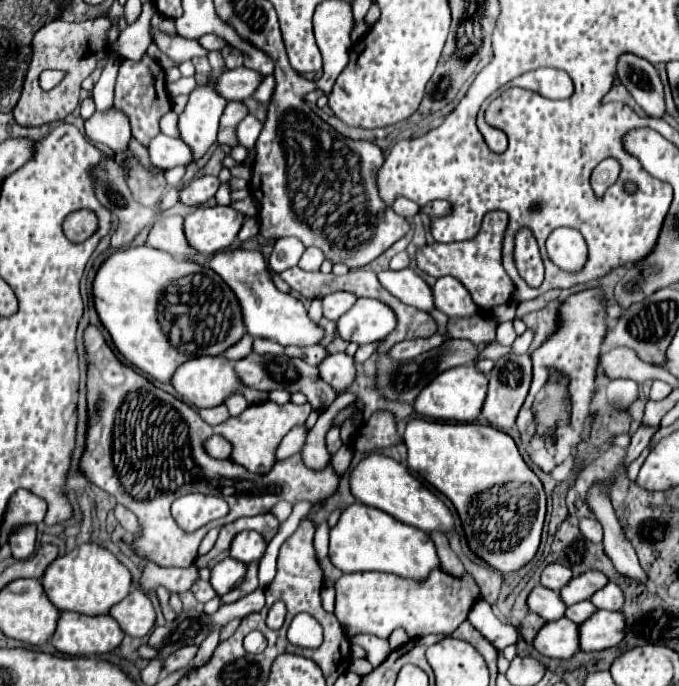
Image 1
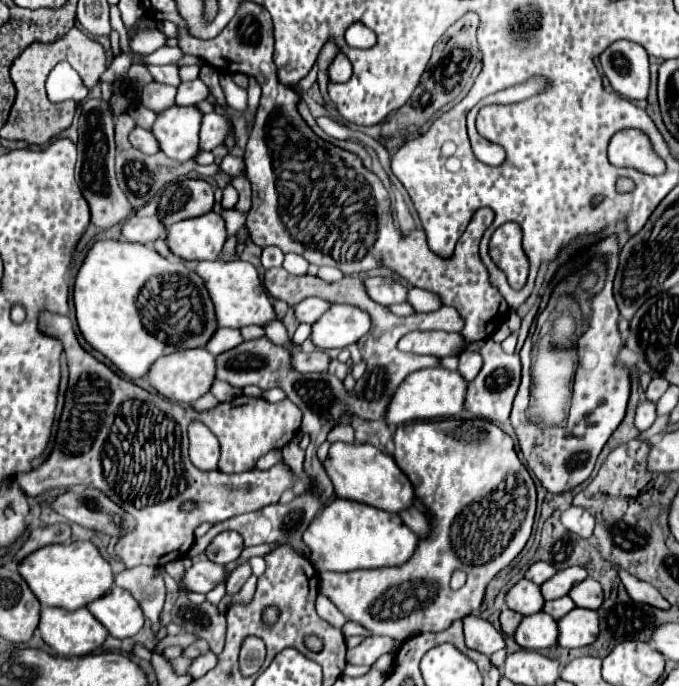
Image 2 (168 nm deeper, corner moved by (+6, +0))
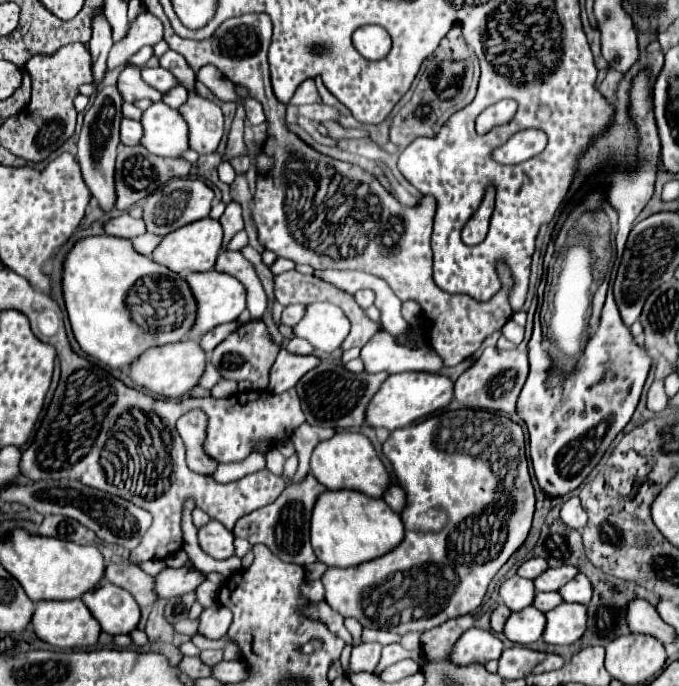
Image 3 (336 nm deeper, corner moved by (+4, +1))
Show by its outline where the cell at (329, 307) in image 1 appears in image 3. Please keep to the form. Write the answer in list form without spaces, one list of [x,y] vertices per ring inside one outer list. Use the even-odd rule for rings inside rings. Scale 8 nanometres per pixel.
[[[293,304],[293,306],[287,306],[283,310],[283,316],[281,316],[281,324],[287,324],[287,326],[295,326],[303,314],[305,314],[305,304]]]

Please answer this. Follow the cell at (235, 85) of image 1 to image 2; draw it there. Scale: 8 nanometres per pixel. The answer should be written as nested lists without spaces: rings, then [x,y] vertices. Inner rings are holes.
[[[195,79],[195,81],[189,81],[189,83],[181,83],[177,87],[175,105],[195,105],[199,101],[205,101],[207,95],[209,95],[209,89],[201,79]]]

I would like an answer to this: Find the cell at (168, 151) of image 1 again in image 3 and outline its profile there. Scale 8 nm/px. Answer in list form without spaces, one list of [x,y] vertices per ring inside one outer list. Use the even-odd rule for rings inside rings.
[[[123,118],[123,122],[121,122],[121,142],[127,144],[127,146],[137,146],[137,144],[141,144],[141,138],[143,138],[141,122]]]

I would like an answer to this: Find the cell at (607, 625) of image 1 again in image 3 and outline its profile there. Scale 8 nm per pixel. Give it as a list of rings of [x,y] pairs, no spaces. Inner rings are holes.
[[[563,602],[563,606],[557,606],[545,616],[547,616],[547,626],[543,640],[547,644],[559,644],[559,646],[573,644],[587,630],[587,606],[583,604]]]

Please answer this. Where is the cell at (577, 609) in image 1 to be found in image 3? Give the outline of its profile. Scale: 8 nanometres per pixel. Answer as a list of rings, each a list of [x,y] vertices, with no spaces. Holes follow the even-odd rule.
[[[539,592],[539,594],[535,596],[535,602],[533,602],[533,606],[535,606],[537,610],[541,610],[541,612],[549,612],[549,610],[553,610],[553,608],[559,606],[559,604],[563,604],[563,598],[559,596],[559,592],[551,592],[551,594]]]

